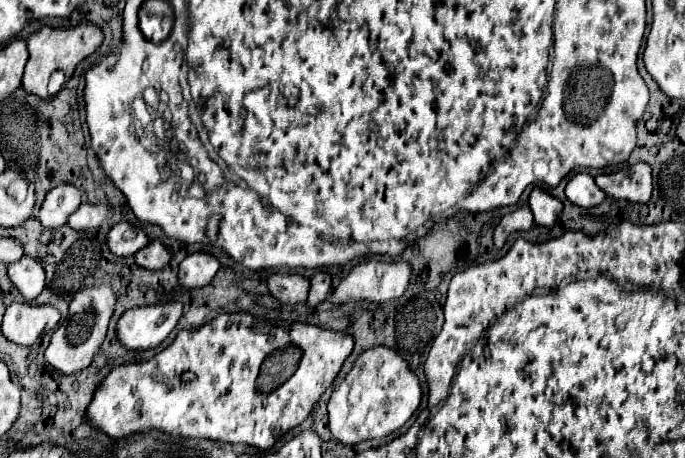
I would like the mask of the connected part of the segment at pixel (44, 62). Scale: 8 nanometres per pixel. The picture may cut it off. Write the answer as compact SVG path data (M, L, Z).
M83 22L71 28L53 28L53 26L41 26L37 32L33 32L27 40L29 48L29 62L25 66L23 74L23 88L29 94L37 94L47 98L47 84L55 70L63 70L67 78L71 78L75 66L85 60L89 54L93 54L99 44L103 42L103 30L93 22Z

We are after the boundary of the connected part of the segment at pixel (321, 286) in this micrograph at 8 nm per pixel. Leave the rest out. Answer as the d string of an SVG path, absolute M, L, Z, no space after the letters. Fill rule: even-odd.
M315 272L315 276L311 278L311 292L307 296L307 302L309 306L317 306L319 302L323 302L327 296L329 296L329 290L331 290L331 276L327 272Z

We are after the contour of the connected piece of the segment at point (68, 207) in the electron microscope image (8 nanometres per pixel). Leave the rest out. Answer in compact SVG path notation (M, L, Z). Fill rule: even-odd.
M69 182L51 188L39 212L43 228L59 228L67 224L67 218L79 208L81 196L83 192Z

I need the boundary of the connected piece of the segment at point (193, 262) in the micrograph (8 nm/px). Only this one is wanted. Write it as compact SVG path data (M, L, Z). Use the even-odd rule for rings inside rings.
M207 252L189 254L179 268L179 282L183 288L195 290L209 284L219 270L219 260Z

